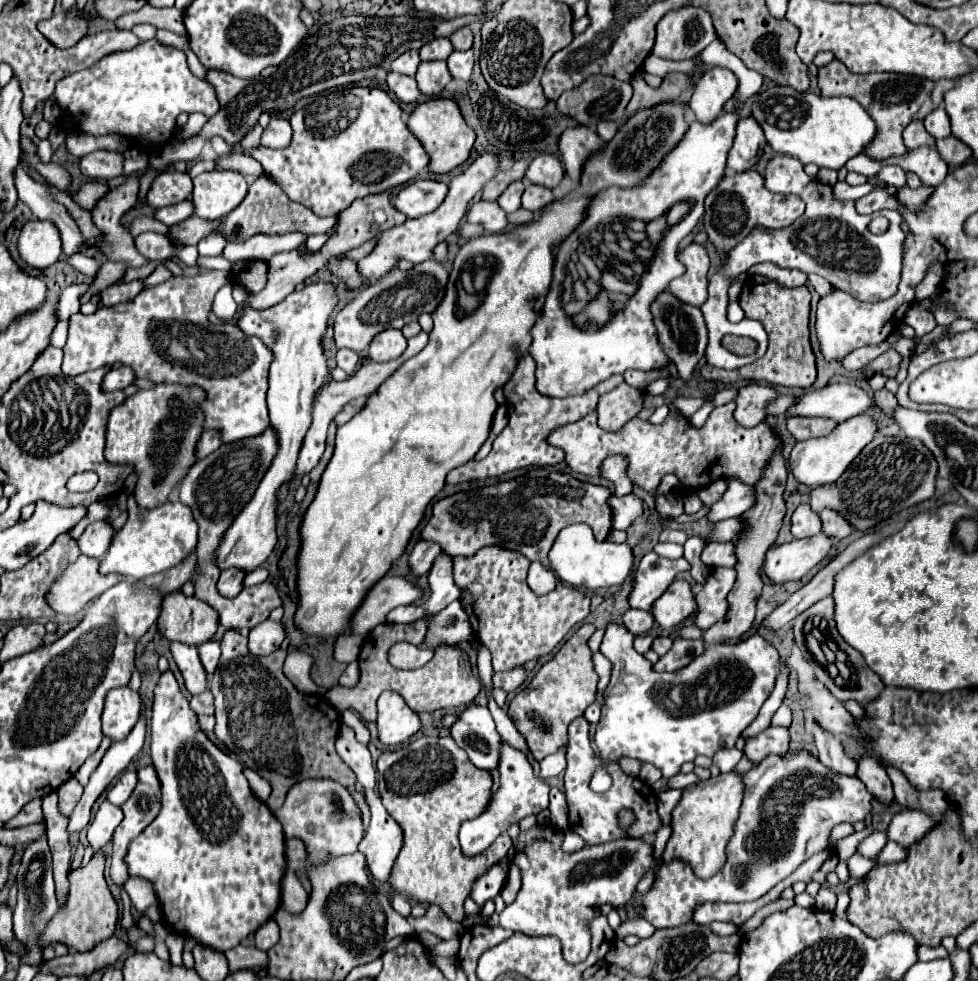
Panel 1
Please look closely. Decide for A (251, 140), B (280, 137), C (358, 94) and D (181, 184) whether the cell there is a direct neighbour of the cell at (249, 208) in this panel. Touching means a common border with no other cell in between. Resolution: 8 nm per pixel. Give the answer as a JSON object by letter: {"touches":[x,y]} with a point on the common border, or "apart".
{"A":"apart","B":"apart","C":{"touches":[302,204]},"D":"apart"}

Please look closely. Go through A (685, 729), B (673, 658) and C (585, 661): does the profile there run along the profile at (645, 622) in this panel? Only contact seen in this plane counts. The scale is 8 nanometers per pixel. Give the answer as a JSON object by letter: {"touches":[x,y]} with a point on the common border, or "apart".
{"A":{"touches":[628,630]},"B":"apart","C":"apart"}

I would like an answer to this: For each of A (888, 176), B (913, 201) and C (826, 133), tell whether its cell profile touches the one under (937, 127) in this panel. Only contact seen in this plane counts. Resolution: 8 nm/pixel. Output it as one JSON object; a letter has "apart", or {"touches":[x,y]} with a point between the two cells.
{"A":"apart","B":"apart","C":"apart"}

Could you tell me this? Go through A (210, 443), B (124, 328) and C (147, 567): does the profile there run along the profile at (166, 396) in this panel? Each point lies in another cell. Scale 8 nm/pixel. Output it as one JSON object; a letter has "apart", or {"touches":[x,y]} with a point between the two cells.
{"A":{"touches":[195,446]},"B":{"touches":[197,403]},"C":{"touches":[145,507]}}

